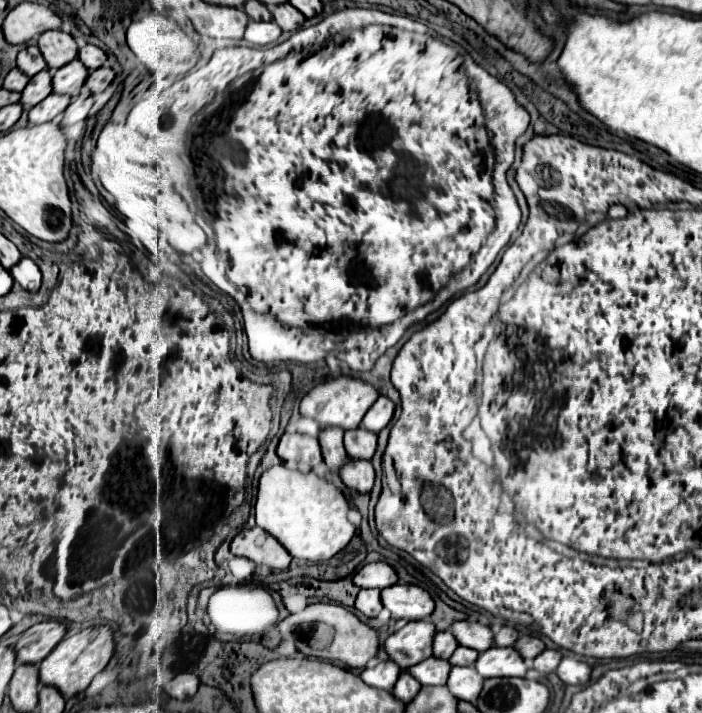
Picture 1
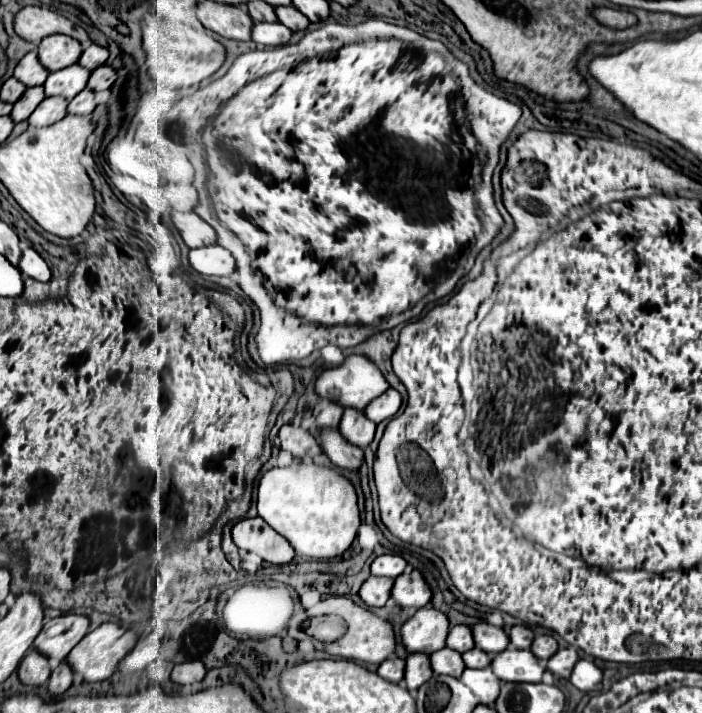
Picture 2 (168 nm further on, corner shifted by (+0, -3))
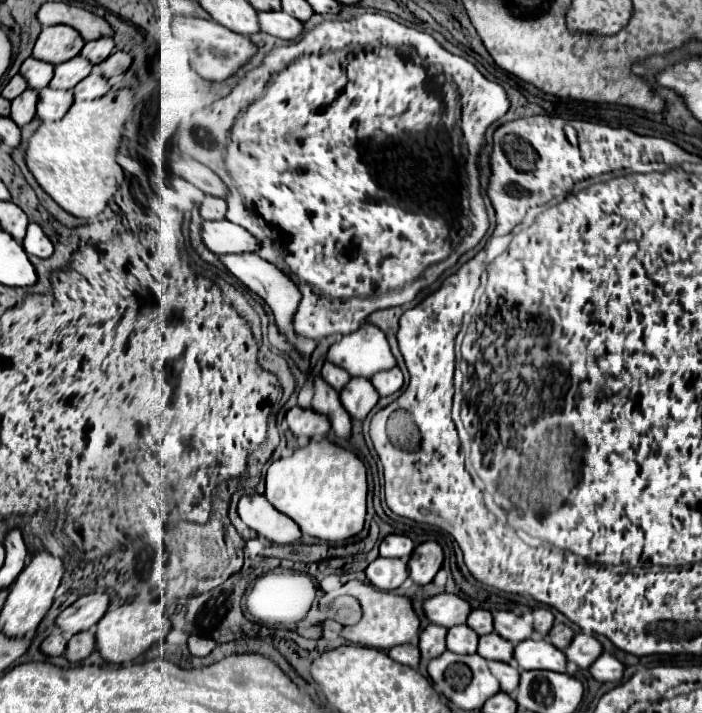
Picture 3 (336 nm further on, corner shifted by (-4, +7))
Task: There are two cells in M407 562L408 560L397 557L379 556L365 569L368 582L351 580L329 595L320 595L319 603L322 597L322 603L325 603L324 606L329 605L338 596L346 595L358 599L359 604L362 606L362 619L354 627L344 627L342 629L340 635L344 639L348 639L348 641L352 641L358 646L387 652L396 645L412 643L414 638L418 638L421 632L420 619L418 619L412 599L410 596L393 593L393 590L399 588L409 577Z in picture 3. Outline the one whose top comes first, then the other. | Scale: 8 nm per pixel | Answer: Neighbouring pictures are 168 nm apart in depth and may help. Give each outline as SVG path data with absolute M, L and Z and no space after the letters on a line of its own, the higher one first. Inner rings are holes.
M377 557L366 569L368 581L381 591L393 592L409 577L408 560L397 557Z
M351 580L344 583L340 589L333 591L329 595L320 595L319 603L322 597L324 606L337 598L338 596L353 596L358 599L359 604L362 606L362 619L360 619L354 627L344 627L342 629L342 637L356 643L355 645L379 649L381 651L389 651L396 645L403 643L413 642L414 638L418 638L421 632L420 619L416 614L413 601L410 596L397 594L389 591L381 591L374 585L360 580Z

